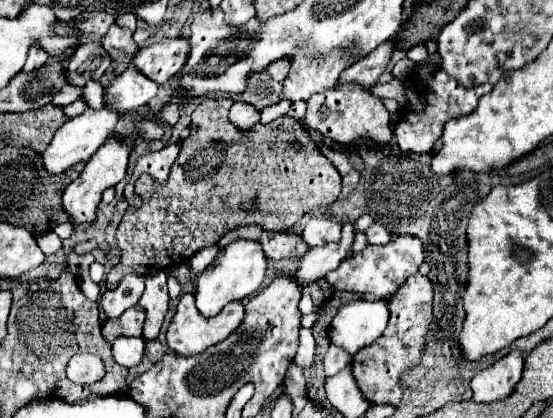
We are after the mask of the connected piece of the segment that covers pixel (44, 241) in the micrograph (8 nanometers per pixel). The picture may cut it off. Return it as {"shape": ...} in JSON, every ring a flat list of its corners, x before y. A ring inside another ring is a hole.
{"shape":[[48,231,46,235,40,235,38,239,36,239,36,243,38,243,38,247,42,249,42,253,48,257,48,255,54,255,60,247,62,247,62,239,54,233,54,231]]}

